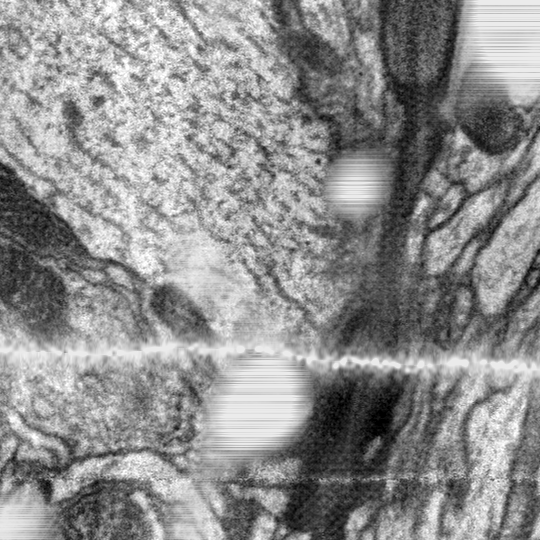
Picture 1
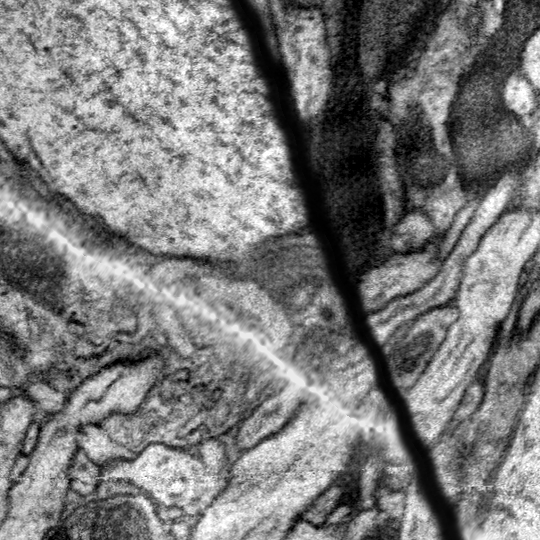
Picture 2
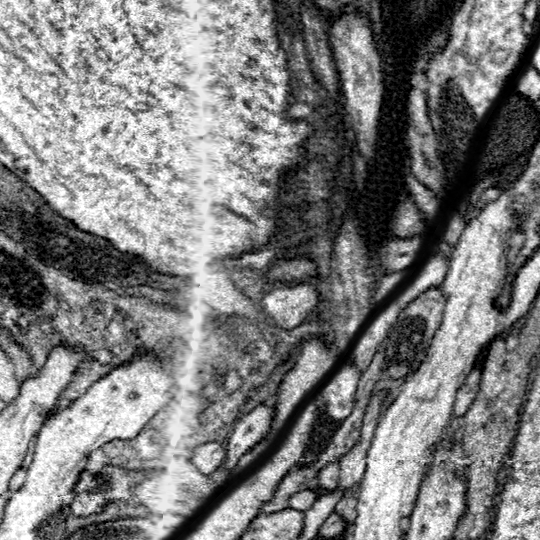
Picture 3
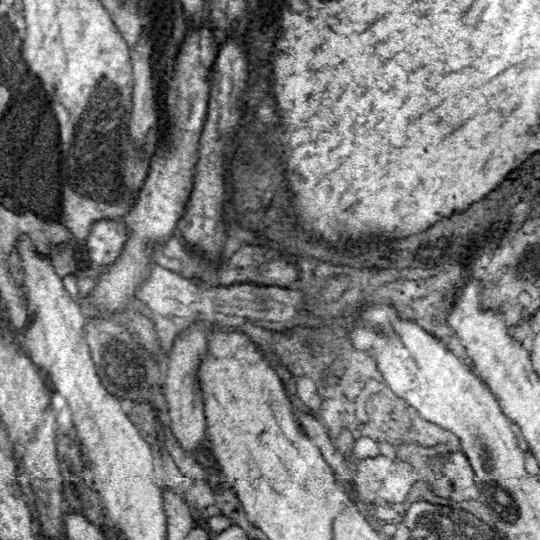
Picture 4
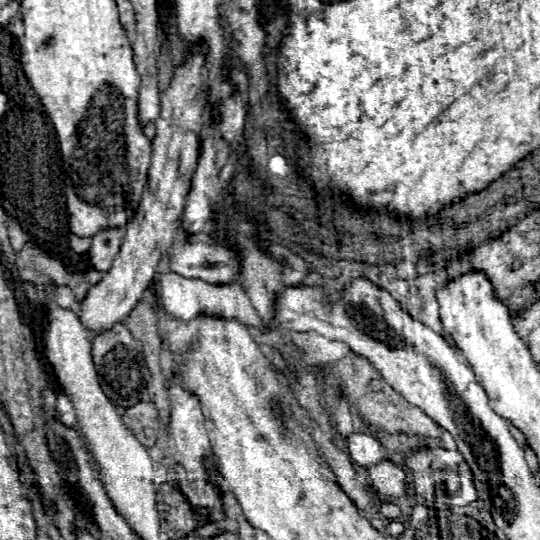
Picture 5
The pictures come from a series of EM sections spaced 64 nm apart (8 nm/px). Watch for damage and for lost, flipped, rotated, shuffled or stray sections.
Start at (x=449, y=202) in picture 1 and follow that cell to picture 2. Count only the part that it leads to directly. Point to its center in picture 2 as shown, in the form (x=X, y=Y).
(x=415, y=231)

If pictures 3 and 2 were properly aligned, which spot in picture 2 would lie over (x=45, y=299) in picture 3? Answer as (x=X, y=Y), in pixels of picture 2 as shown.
(x=54, y=281)

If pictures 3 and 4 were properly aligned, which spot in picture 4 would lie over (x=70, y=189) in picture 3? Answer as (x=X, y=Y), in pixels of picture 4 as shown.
(x=473, y=178)

